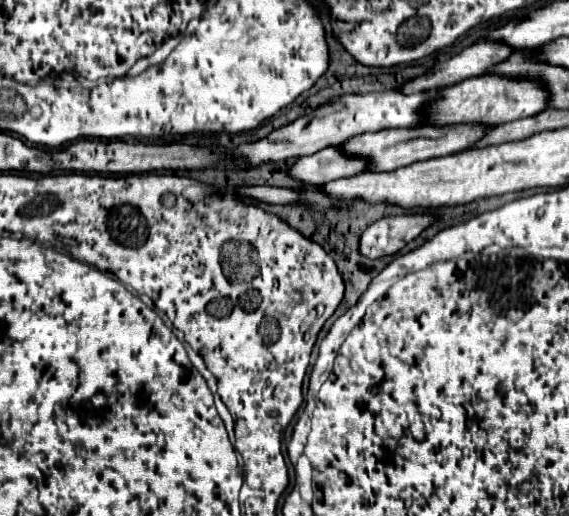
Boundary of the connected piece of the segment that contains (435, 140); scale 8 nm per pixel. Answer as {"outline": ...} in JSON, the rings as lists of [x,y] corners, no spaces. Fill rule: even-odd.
{"outline":[[[453,124],[453,126],[437,126],[437,128],[435,126],[415,128],[415,130],[393,128],[393,130],[381,130],[373,134],[367,132],[363,136],[355,136],[343,144],[343,150],[349,154],[361,154],[373,160],[371,172],[389,172],[389,170],[397,170],[401,166],[407,166],[419,160],[427,160],[435,156],[449,156],[465,148],[471,148],[487,132],[489,132],[489,126],[483,126],[483,124]]]}

